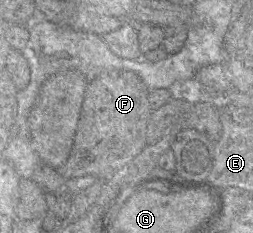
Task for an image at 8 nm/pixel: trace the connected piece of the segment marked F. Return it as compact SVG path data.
M107 71L89 82L85 94L73 148L66 163L57 168L66 179L94 175L98 179L110 179L124 165L137 157L147 145L146 136L153 112L149 102L150 90L142 79L132 71Z

